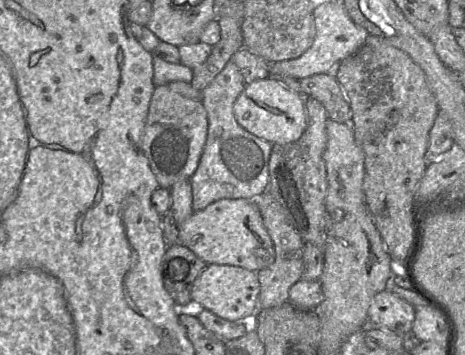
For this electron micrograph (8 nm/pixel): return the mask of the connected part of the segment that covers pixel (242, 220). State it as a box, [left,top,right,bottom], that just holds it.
[178,198,276,272]

